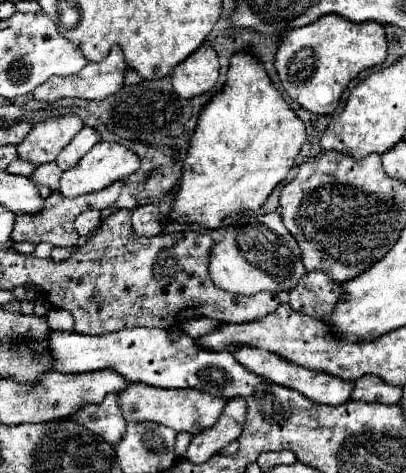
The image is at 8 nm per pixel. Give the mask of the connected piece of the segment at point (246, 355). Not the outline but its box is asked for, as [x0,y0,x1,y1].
[233,346,353,406]

